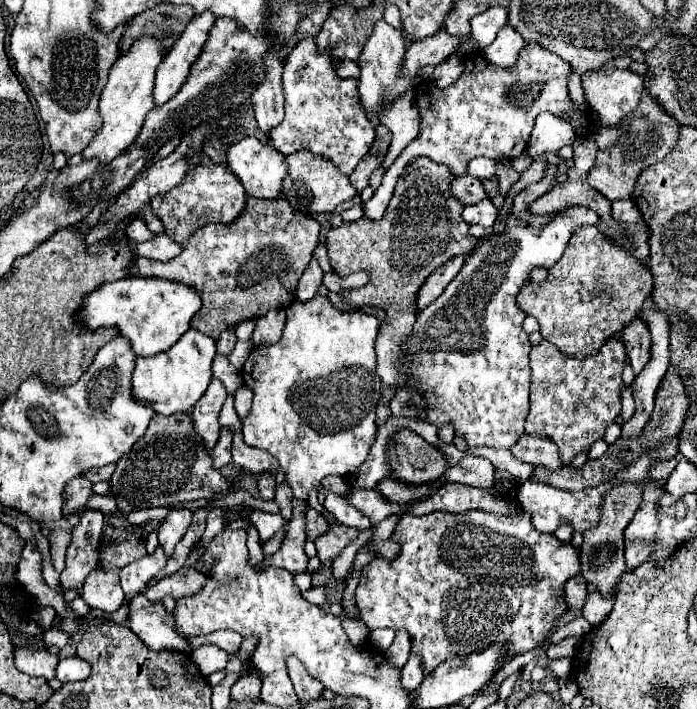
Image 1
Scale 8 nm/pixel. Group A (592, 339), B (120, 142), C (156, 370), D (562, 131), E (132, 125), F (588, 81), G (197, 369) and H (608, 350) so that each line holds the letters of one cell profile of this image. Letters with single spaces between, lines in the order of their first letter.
A
B E
C G
D
F
H

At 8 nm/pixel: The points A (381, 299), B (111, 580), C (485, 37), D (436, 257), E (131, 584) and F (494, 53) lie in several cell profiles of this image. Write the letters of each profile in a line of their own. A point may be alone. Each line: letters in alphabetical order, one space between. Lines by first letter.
A D
B
C
E
F

